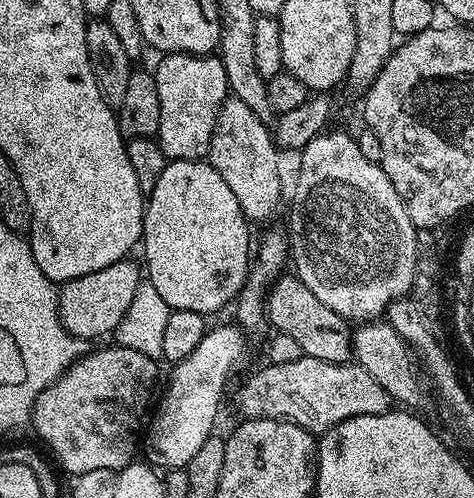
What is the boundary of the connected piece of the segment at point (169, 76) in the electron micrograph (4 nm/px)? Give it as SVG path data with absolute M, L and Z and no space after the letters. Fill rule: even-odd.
M169 52L159 57L154 75L158 102L162 105L162 122L156 136L169 160L204 160L218 110L229 99L228 79L219 55L191 56L189 52Z

